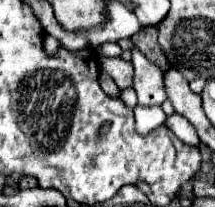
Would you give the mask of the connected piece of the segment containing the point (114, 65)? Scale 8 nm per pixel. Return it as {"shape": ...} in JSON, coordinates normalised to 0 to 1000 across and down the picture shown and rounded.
{"shape":[[[470,280],[470,338],[488,338],[553,425],[591,425],[619,396],[619,309],[572,280]]]}

